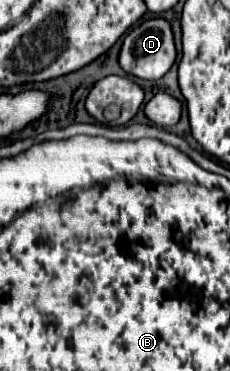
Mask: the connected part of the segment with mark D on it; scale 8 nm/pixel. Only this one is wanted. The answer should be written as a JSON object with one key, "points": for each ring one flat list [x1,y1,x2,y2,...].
{"points":[[148,19,144,23,140,23,138,27,134,27,122,41,122,49,118,55,118,63,120,67,128,73,134,75,138,79,144,81,156,81,160,77,166,75,166,71,172,67,176,59,176,47,174,47,174,37,172,37,172,29,170,23,164,19]]}

